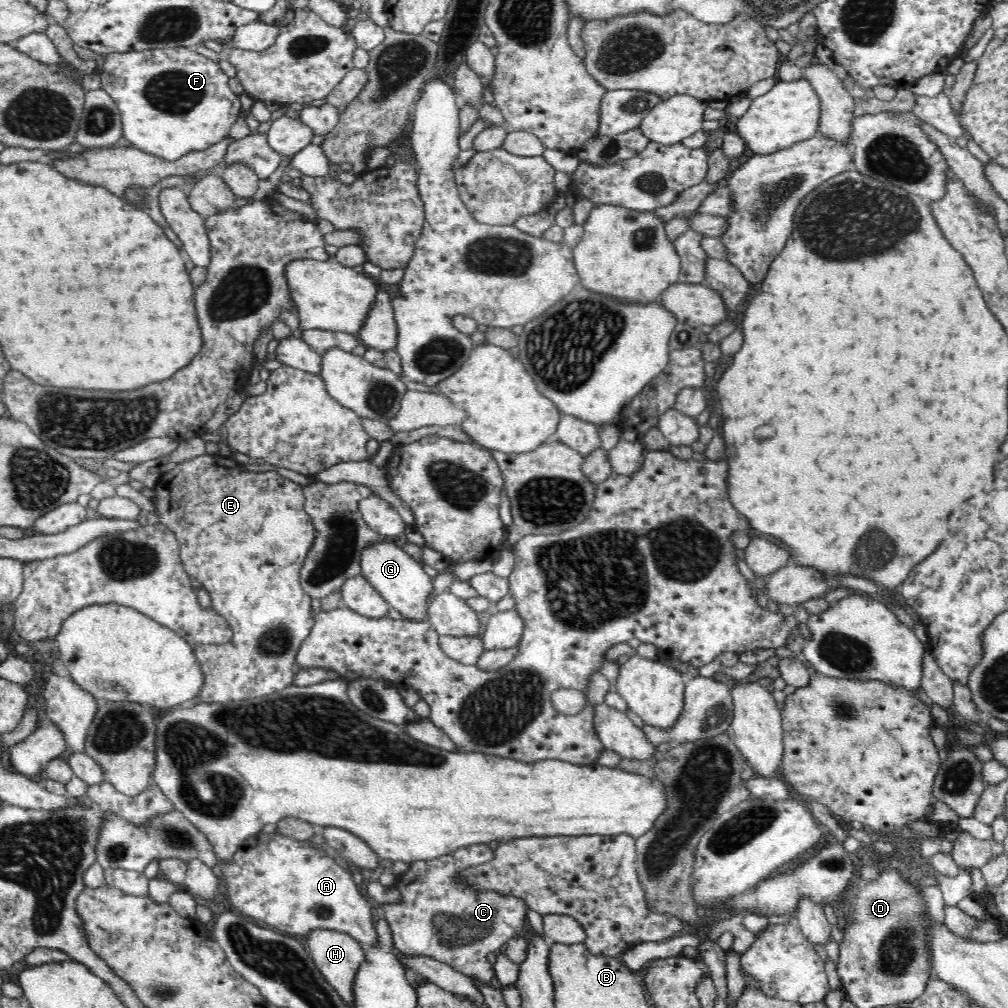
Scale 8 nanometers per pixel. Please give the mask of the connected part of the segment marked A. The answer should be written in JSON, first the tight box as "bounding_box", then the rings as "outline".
{"bounding_box":[223,833,378,946],"outline":[[[280,833],[251,837],[223,864],[228,898],[238,914],[264,922],[288,934],[306,936],[314,928],[344,932],[360,944],[378,946],[372,908],[344,863],[337,862],[307,842]]]}

